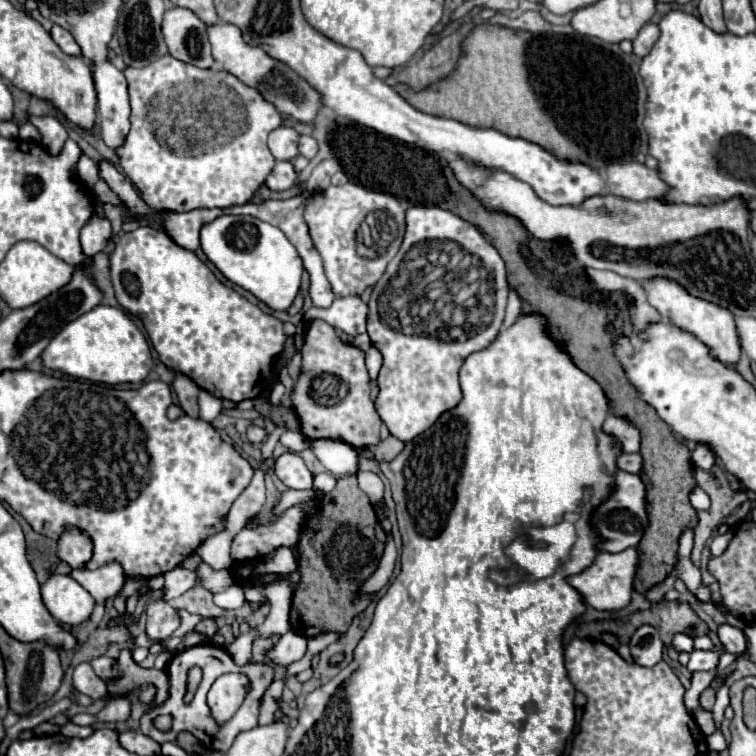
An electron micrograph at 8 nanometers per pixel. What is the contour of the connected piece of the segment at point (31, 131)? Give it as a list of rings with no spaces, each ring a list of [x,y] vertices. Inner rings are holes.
[[[26,123],[26,125],[22,125],[22,127],[20,127],[20,139],[40,143],[40,131],[38,131],[32,123]]]

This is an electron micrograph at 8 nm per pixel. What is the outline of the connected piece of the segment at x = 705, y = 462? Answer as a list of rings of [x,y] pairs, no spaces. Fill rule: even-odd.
[[[696,445],[694,453],[692,453],[692,461],[694,461],[694,467],[696,467],[696,469],[710,471],[710,467],[712,467],[714,461],[716,461],[716,457],[712,455],[712,449],[710,449],[710,447]]]

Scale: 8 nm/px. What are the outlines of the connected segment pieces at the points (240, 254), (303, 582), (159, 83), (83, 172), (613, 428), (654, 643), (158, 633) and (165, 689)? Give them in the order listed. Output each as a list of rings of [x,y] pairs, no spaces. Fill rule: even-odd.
[[[222,215],[202,227],[200,245],[228,281],[250,291],[270,309],[286,311],[298,295],[304,265],[294,245],[278,227],[250,215]]]
[[[342,477],[338,485],[320,499],[320,509],[306,517],[302,535],[304,539],[296,545],[300,583],[294,589],[290,609],[292,631],[302,637],[316,637],[328,631],[346,633],[352,617],[362,613],[374,597],[362,595],[360,585],[376,571],[386,539],[376,511],[368,495],[358,487],[356,477]]]
[[[164,55],[140,69],[126,67],[124,75],[128,81],[132,127],[124,143],[116,149],[116,155],[124,175],[134,183],[140,197],[154,209],[178,213],[200,207],[224,209],[248,203],[276,163],[266,145],[270,131],[282,125],[276,107],[266,101],[258,89],[244,85],[230,73],[200,69],[172,55]]]
[[[82,155],[82,159],[78,161],[78,173],[80,173],[80,179],[84,181],[84,185],[88,187],[88,189],[92,189],[94,187],[94,183],[96,183],[96,179],[98,179],[98,167],[94,165],[94,161],[92,159],[88,159],[86,155]]]
[[[608,415],[602,429],[604,429],[604,433],[612,435],[620,443],[620,449],[624,453],[638,453],[638,449],[640,449],[640,431],[636,431],[636,427],[632,427],[632,423],[628,423],[628,419]]]
[[[642,625],[630,639],[630,651],[632,651],[632,657],[638,665],[652,667],[662,659],[664,643],[654,627]]]
[[[156,599],[146,609],[146,633],[154,641],[166,641],[180,625],[178,611],[164,599]]]
[[[122,649],[118,657],[118,679],[108,683],[108,691],[114,695],[132,693],[136,687],[151,683],[157,689],[155,703],[163,703],[169,696],[168,678],[163,670],[144,669],[132,659],[130,649]]]

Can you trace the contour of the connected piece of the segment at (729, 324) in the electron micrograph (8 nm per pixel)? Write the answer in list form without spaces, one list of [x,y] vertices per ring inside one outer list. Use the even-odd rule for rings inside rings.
[[[666,277],[644,279],[642,287],[648,293],[648,303],[652,307],[656,307],[656,311],[662,315],[662,319],[668,319],[670,323],[674,323],[676,327],[680,327],[684,331],[692,331],[692,335],[696,335],[704,345],[710,347],[712,357],[720,359],[722,363],[726,363],[726,365],[738,363],[740,341],[738,341],[738,335],[736,335],[734,317],[728,309],[724,309],[716,303],[710,303],[706,299],[692,297],[678,281],[672,281],[672,279],[666,279]]]

